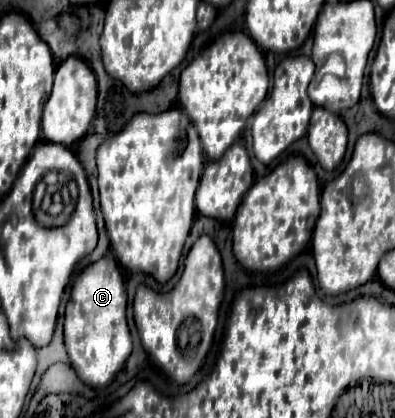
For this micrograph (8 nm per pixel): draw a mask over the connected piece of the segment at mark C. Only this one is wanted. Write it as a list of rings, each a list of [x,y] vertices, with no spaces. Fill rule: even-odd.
[[[113,254],[83,268],[71,288],[71,298],[65,310],[65,346],[71,366],[79,378],[93,386],[107,386],[125,366],[131,354],[131,332],[127,326],[127,292],[121,268]]]

